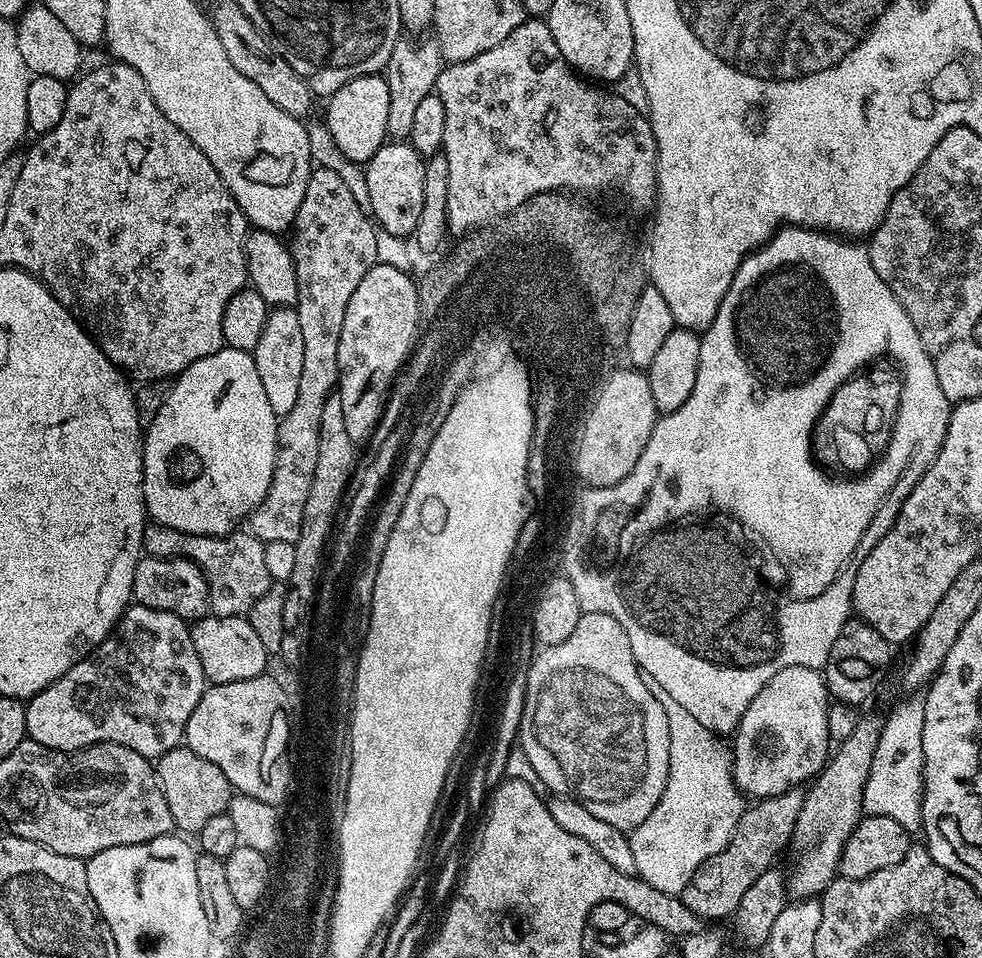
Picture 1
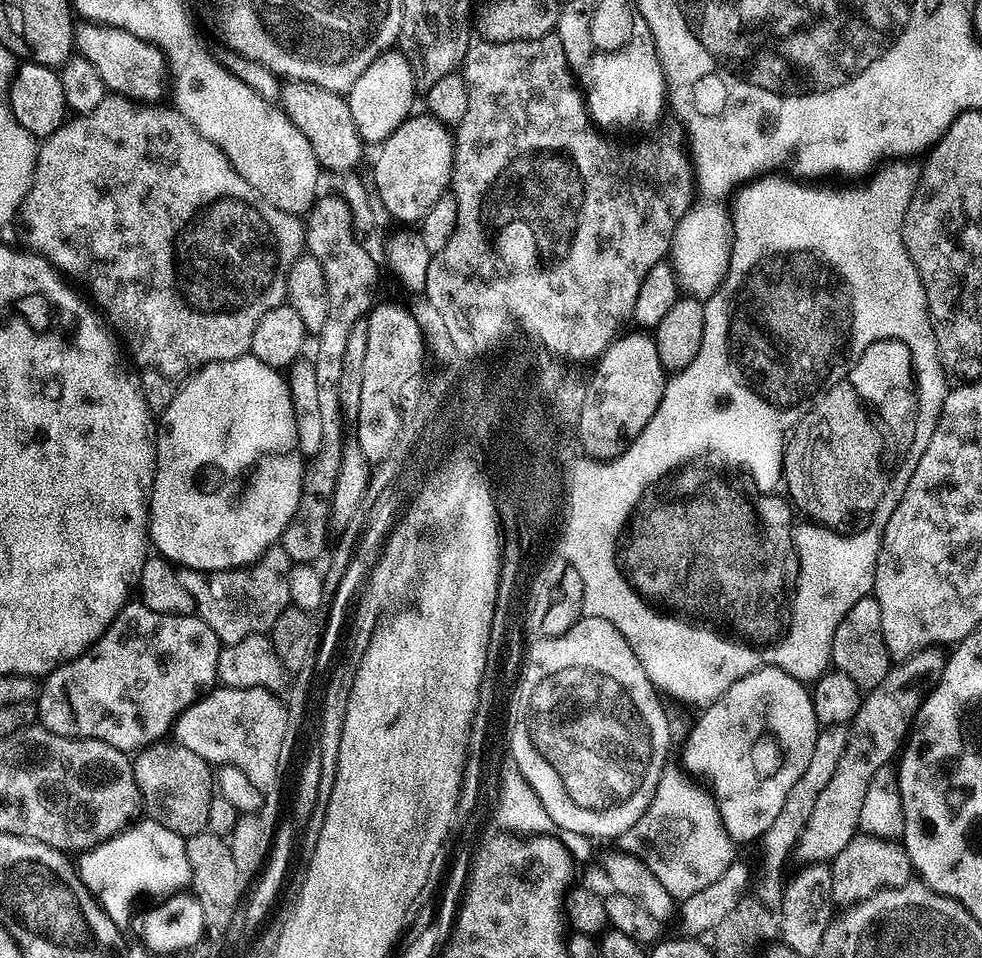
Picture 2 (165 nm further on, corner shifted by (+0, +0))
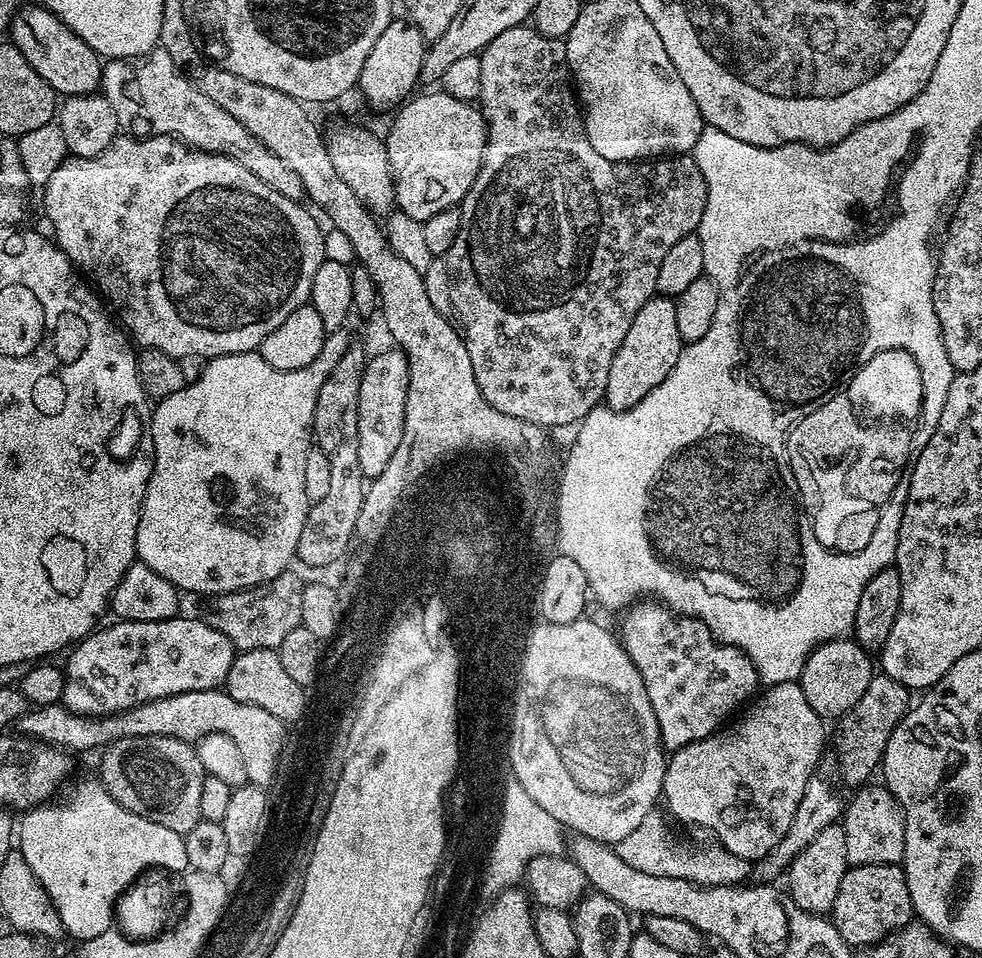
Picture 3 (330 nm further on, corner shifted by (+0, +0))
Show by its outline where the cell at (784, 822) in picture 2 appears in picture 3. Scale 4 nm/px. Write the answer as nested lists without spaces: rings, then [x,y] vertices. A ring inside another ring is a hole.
[[[883,674],[873,675],[870,686],[866,686],[866,694],[862,694],[862,698],[858,698],[858,702],[854,702],[854,706],[835,725],[840,764],[845,774],[853,780],[853,785],[860,786],[871,781],[872,771],[881,767],[886,742],[909,710],[908,696],[909,689],[894,682],[894,678]]]

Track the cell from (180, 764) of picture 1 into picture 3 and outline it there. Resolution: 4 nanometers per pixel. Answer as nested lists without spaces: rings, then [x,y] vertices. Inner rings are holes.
[[[127,736],[103,749],[98,779],[123,808],[145,816],[166,830],[181,834],[194,830],[202,810],[202,782],[206,775],[195,747],[187,740],[165,736]]]

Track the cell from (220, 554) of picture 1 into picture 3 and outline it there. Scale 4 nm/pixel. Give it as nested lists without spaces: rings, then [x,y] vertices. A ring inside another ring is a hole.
[[[295,570],[278,574],[270,582],[260,584],[256,588],[244,588],[241,592],[222,592],[211,597],[206,615],[206,623],[218,634],[226,634],[233,648],[240,652],[249,652],[259,648],[279,649],[282,638],[290,634],[290,630],[301,627],[302,590],[305,581]]]

